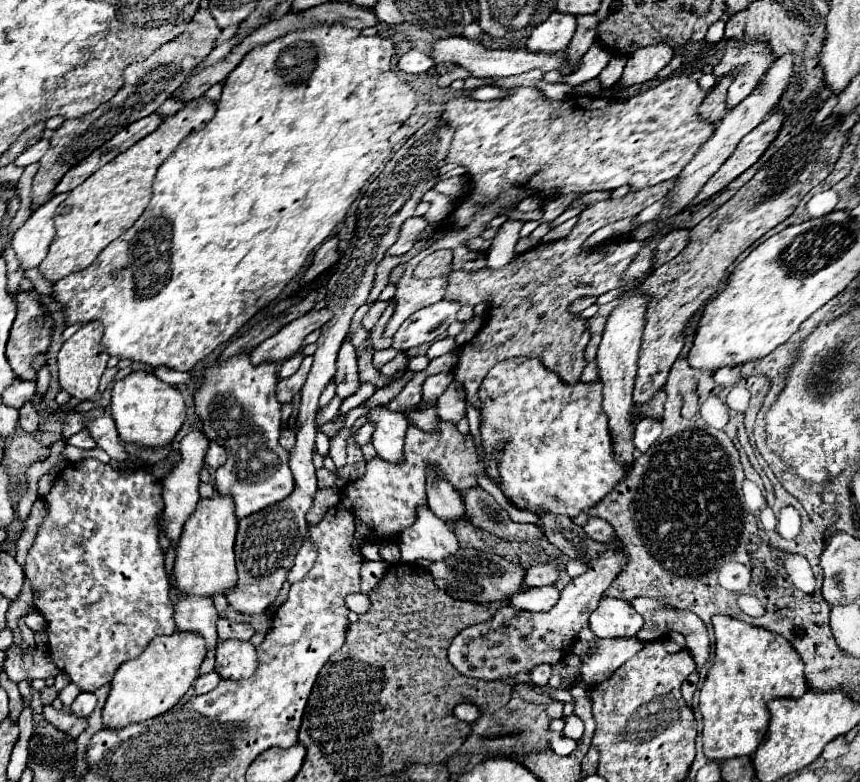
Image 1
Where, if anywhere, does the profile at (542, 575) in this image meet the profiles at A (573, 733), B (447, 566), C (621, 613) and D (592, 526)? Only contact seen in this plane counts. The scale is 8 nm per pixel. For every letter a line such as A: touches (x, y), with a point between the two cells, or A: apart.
A: apart
B: touches (523, 579)
C: apart
D: apart

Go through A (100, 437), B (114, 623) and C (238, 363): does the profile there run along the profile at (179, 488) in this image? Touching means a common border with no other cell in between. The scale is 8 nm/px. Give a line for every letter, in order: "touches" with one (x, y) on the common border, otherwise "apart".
A: apart
B: touches (162, 496)
C: touches (205, 434)

